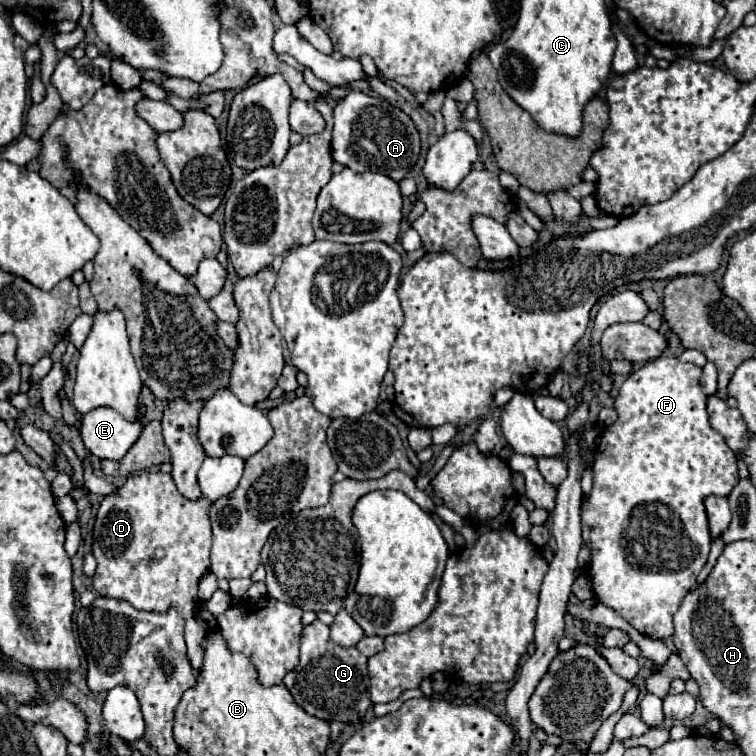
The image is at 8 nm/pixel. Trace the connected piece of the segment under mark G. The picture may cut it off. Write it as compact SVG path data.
M320 620L304 626L300 636L300 664L296 672L288 672L284 676L284 686L294 696L296 704L304 708L310 716L322 720L340 720L340 722L356 722L364 716L364 712L372 706L368 694L368 670L366 656L362 656L356 648L336 646L332 640L328 642L328 626Z

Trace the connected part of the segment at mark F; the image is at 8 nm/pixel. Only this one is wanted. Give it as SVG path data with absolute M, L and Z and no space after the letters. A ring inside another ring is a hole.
M660 356L652 362L646 362L642 368L634 370L628 376L628 380L622 384L620 394L614 400L614 410L618 412L618 420L612 426L608 426L600 436L600 442L598 442L596 452L594 452L594 464L592 464L594 486L592 486L590 496L582 502L582 538L592 548L592 562L590 562L588 574L590 574L590 580L592 580L594 596L596 596L598 602L612 608L618 616L622 616L640 634L646 634L650 638L660 638L662 640L662 638L668 638L668 636L674 634L672 616L680 608L682 598L696 586L696 576L700 574L700 570L704 568L704 564L708 560L708 550L710 550L710 544L712 544L712 536L708 532L704 498L708 498L708 496L728 496L738 482L736 456L730 450L730 446L726 444L724 436L718 434L710 426L708 412L706 412L706 400L708 400L708 396L704 394L704 390L700 386L700 368L694 366L694 364L684 364L678 358Z

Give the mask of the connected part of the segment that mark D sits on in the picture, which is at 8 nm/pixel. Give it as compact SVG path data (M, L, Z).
M142 472L128 476L126 484L118 490L116 496L108 496L102 500L98 508L98 516L94 522L94 556L98 560L96 574L92 578L94 590L102 596L118 598L130 602L138 610L148 612L168 612L170 608L180 610L184 618L184 640L188 646L188 658L196 670L202 666L202 638L206 636L204 628L196 624L194 610L198 602L198 584L200 578L210 572L210 548L212 548L212 532L210 532L210 506L206 498L188 500L184 498L172 480L170 474L164 472Z

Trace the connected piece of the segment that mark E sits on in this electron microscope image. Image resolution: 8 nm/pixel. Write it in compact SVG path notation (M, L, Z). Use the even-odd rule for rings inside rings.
M96 408L82 418L80 436L86 450L96 458L120 460L144 430L142 412L136 420L126 420L112 408Z

